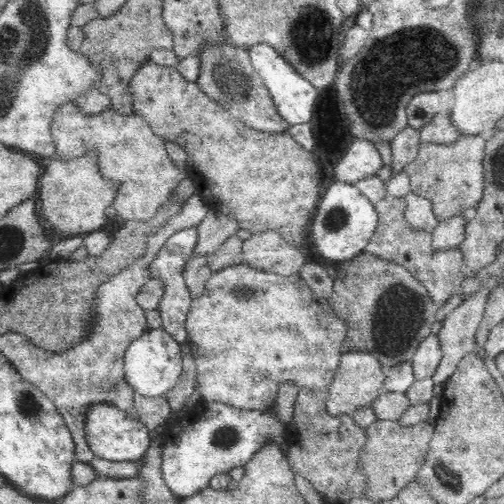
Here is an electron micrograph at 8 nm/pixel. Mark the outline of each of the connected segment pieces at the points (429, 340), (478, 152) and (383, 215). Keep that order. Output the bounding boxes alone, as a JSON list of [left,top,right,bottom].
[[412,333,442,380],[405,135,487,222],[364,195,465,308]]

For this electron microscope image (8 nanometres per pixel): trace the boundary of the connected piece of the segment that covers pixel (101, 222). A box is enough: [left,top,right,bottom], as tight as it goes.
[38,150,120,239]

